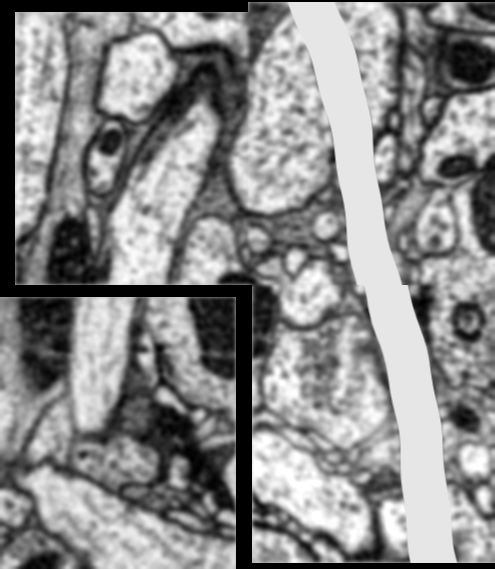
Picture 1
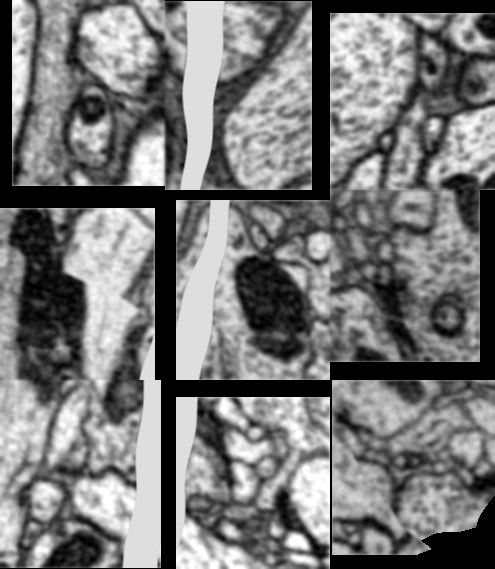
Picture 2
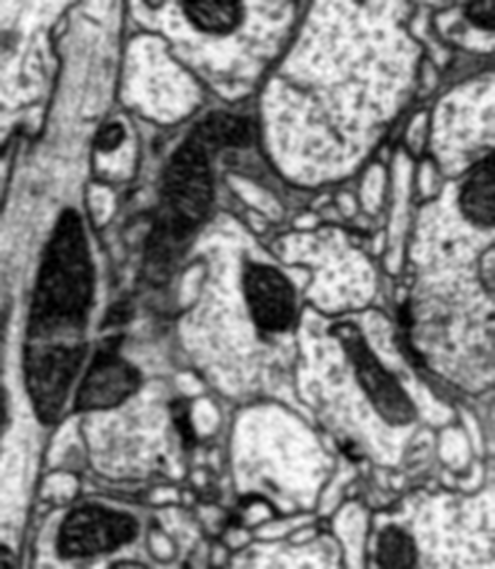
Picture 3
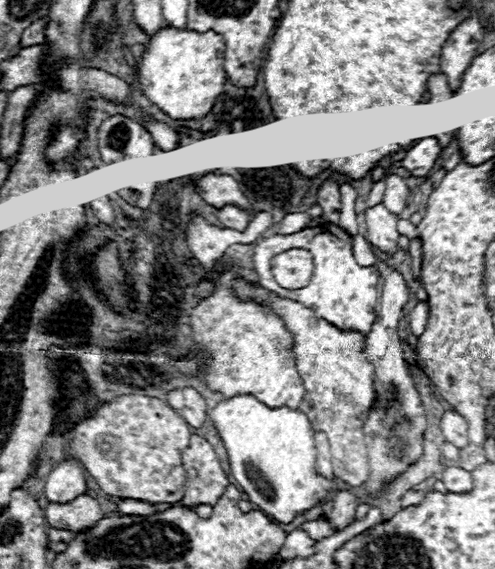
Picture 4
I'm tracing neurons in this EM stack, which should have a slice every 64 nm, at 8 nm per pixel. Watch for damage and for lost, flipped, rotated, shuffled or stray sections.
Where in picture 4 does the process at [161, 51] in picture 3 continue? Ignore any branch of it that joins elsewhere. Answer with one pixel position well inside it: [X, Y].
[185, 73]

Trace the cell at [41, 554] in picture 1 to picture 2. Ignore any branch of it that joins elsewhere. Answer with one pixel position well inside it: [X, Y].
[71, 552]

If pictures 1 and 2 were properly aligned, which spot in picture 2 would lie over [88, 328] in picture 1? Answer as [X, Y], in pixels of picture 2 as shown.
[96, 325]

